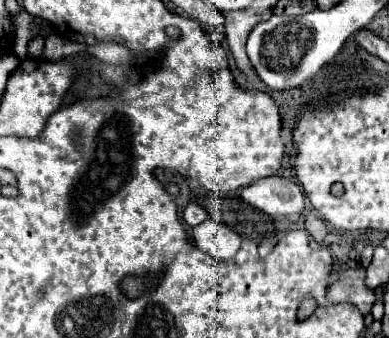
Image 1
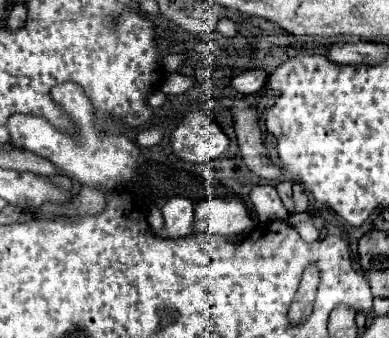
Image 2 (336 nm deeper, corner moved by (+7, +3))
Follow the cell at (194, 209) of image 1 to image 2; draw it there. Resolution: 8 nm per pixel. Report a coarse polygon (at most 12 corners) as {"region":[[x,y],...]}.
{"region":[[186,198],[162,206],[160,238],[192,234],[194,206]]}

